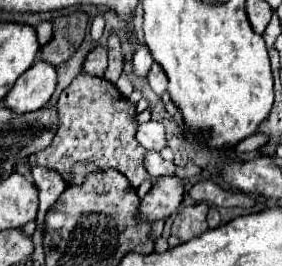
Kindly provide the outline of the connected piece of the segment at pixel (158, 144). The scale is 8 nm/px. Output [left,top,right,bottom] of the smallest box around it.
[135,121,167,151]

